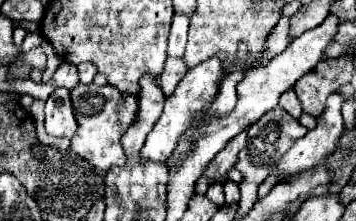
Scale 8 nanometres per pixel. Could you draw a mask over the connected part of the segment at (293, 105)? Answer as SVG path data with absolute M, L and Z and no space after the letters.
M285 92L285 94L281 96L281 100L279 100L279 106L285 108L295 120L299 120L299 116L303 114L301 104L299 104L299 98L297 98L295 92Z

